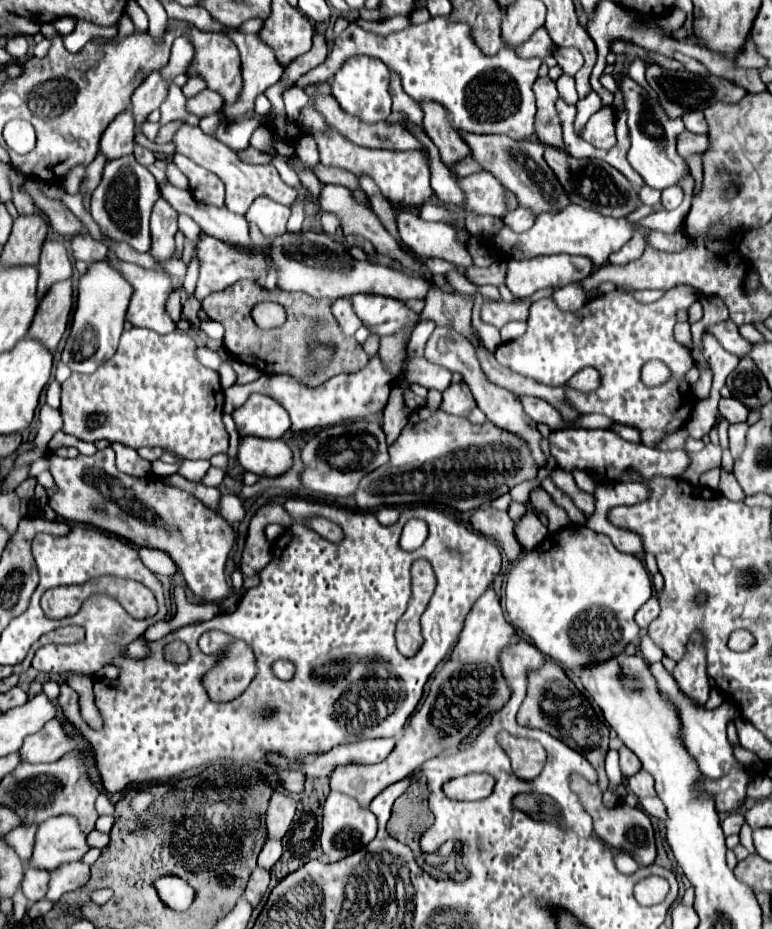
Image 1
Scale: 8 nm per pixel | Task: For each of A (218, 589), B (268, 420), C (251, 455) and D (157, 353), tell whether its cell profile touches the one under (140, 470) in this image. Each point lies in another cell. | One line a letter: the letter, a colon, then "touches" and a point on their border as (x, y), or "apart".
A: touches (124, 473)
B: apart
C: apart
D: touches (125, 445)

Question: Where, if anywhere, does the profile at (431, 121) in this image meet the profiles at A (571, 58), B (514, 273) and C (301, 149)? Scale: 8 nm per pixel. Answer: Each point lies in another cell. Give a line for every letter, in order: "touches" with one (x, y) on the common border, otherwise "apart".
A: apart
B: apart
C: apart

